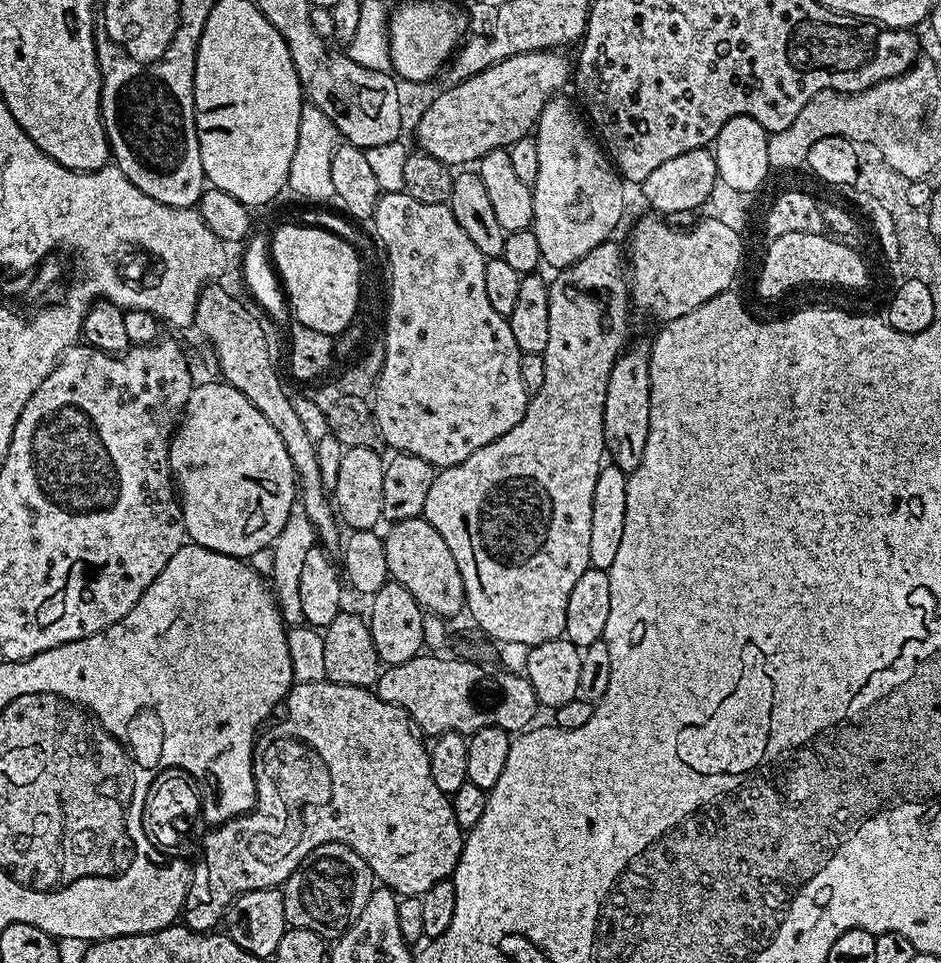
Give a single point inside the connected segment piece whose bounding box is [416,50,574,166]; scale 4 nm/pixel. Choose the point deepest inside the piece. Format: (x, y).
(489, 112)

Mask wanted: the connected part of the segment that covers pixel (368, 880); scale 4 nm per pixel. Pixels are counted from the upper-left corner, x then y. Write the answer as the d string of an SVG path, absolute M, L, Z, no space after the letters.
M323 844L315 848L307 858L292 871L290 878L284 881L284 922L289 928L314 930L314 934L323 936L325 941L335 942L350 925L356 921L358 914L370 902L374 887L374 877L370 866L350 846L345 844Z

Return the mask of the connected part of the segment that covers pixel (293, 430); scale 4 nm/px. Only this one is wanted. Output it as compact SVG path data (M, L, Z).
M217 282L209 283L200 291L196 303L195 327L200 327L201 334L212 343L211 351L220 362L219 375L240 390L257 407L262 418L266 418L266 422L278 430L282 442L286 442L286 454L290 454L296 471L298 498L306 506L306 515L316 531L317 541L325 549L339 549L342 544L342 524L333 497L322 482L322 470L318 468L316 457L316 441L312 440L302 426L292 405L292 396L284 393L284 388L280 385L280 376L272 365L272 352L268 349L268 336L264 333L259 318L236 296L238 295L223 289Z

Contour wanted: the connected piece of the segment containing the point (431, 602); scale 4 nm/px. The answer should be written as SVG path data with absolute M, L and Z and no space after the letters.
M423 518L397 520L389 528L382 536L389 577L406 586L425 613L451 618L459 608L461 611L465 607L462 574L458 574L458 562L454 562L442 534Z

